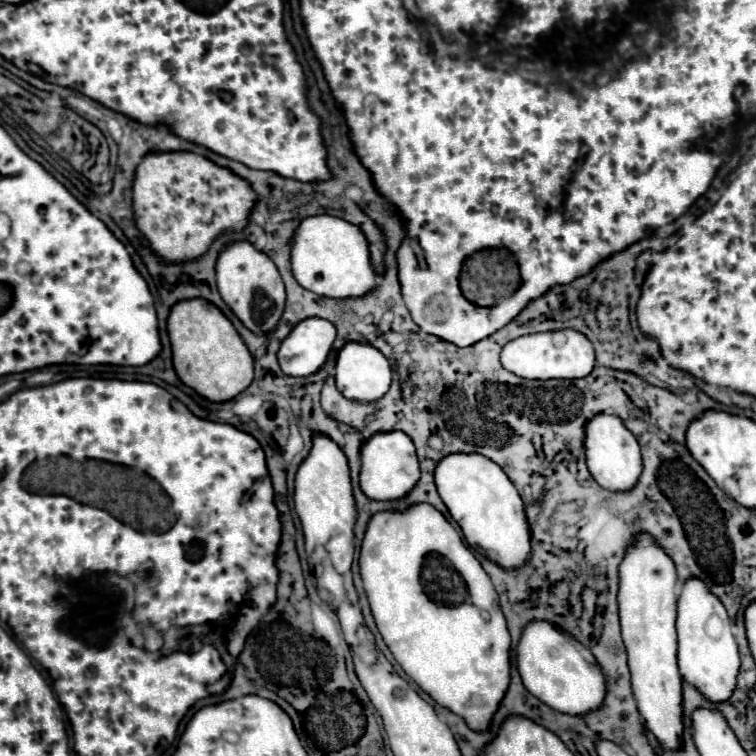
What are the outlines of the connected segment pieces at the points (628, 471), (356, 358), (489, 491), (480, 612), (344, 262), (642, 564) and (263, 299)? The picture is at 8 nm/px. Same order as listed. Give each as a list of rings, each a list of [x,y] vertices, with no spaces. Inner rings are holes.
[[[595,414],[595,418],[587,420],[583,446],[587,456],[587,468],[597,484],[613,492],[623,492],[635,486],[643,468],[639,444],[635,436],[623,426],[623,420],[617,414]]]
[[[347,342],[337,354],[337,364],[335,364],[335,380],[339,392],[357,402],[373,402],[379,400],[391,386],[391,366],[387,358],[375,348],[367,346],[363,342]]]
[[[447,454],[447,458],[441,458],[435,466],[435,486],[439,490],[441,500],[445,502],[447,510],[449,510],[449,514],[461,526],[467,542],[473,548],[483,550],[483,554],[489,560],[497,562],[503,568],[515,568],[529,560],[531,534],[529,534],[525,510],[523,510],[523,500],[521,500],[517,488],[513,486],[513,482],[507,478],[507,474],[495,462],[491,462],[483,454]]]
[[[425,502],[409,506],[405,512],[377,512],[369,518],[365,528],[359,552],[359,574],[375,624],[405,674],[437,704],[463,716],[469,728],[487,730],[509,686],[511,638],[493,582],[481,562],[463,544],[457,530],[435,506]]]
[[[311,216],[303,218],[295,228],[289,244],[291,254],[291,272],[295,280],[319,294],[329,298],[357,298],[375,288],[373,270],[369,264],[367,240],[361,234],[359,226],[349,224],[335,216]]]
[[[639,538],[639,546],[627,546],[627,554],[619,564],[619,618],[623,642],[629,656],[631,684],[633,694],[637,698],[637,708],[647,724],[647,730],[657,738],[661,748],[679,748],[681,738],[681,674],[677,668],[677,634],[675,634],[675,614],[677,614],[677,598],[675,598],[677,574],[675,562],[651,542],[651,538]]]
[[[231,242],[225,250],[219,252],[217,264],[217,288],[221,298],[229,304],[229,308],[237,314],[237,318],[257,334],[273,332],[285,306],[285,286],[283,280],[267,254],[257,250],[251,242]]]

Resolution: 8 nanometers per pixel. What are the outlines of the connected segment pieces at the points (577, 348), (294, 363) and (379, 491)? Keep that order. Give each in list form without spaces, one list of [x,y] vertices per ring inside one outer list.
[[[557,330],[527,334],[507,342],[501,350],[501,364],[505,370],[527,380],[549,378],[585,378],[595,368],[595,348],[585,334],[577,330]]]
[[[305,318],[281,342],[279,366],[287,376],[309,376],[317,372],[335,340],[335,326],[325,318]]]
[[[379,432],[363,440],[361,444],[361,474],[359,474],[359,484],[365,496],[373,500],[395,500],[405,496],[415,482],[419,480],[419,462],[415,454],[415,446],[411,438],[401,432]]]

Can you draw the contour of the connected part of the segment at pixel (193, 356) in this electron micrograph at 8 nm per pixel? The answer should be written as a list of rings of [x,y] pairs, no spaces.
[[[191,298],[177,302],[167,318],[173,366],[181,382],[211,402],[225,402],[243,392],[253,380],[253,358],[229,318],[211,302]]]

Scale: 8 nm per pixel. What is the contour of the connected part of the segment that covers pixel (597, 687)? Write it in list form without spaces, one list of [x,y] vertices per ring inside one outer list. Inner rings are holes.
[[[533,620],[523,628],[517,644],[517,670],[523,686],[543,704],[565,714],[587,714],[601,706],[605,696],[605,678],[589,648],[571,634],[561,632],[545,620]]]

